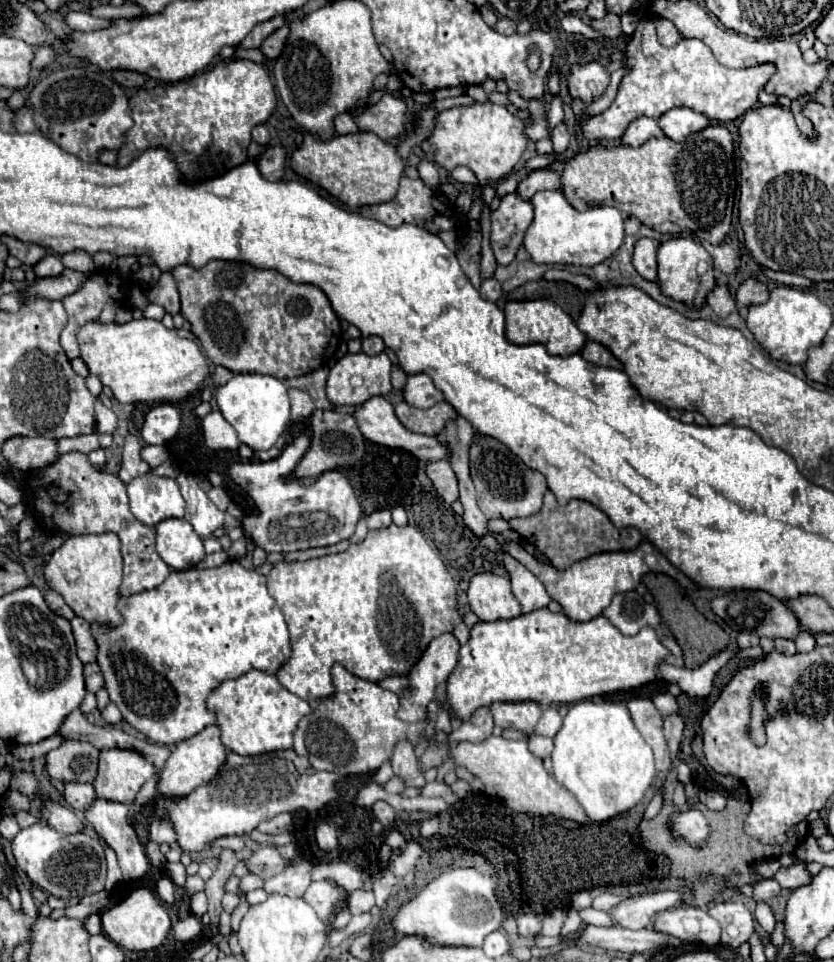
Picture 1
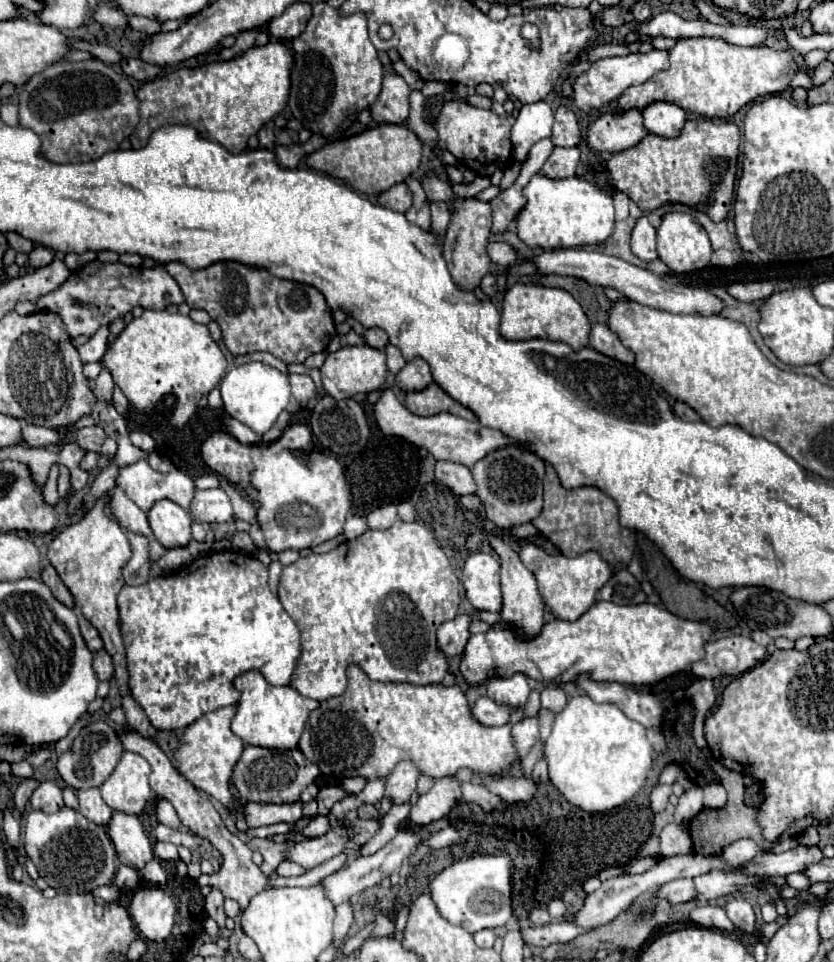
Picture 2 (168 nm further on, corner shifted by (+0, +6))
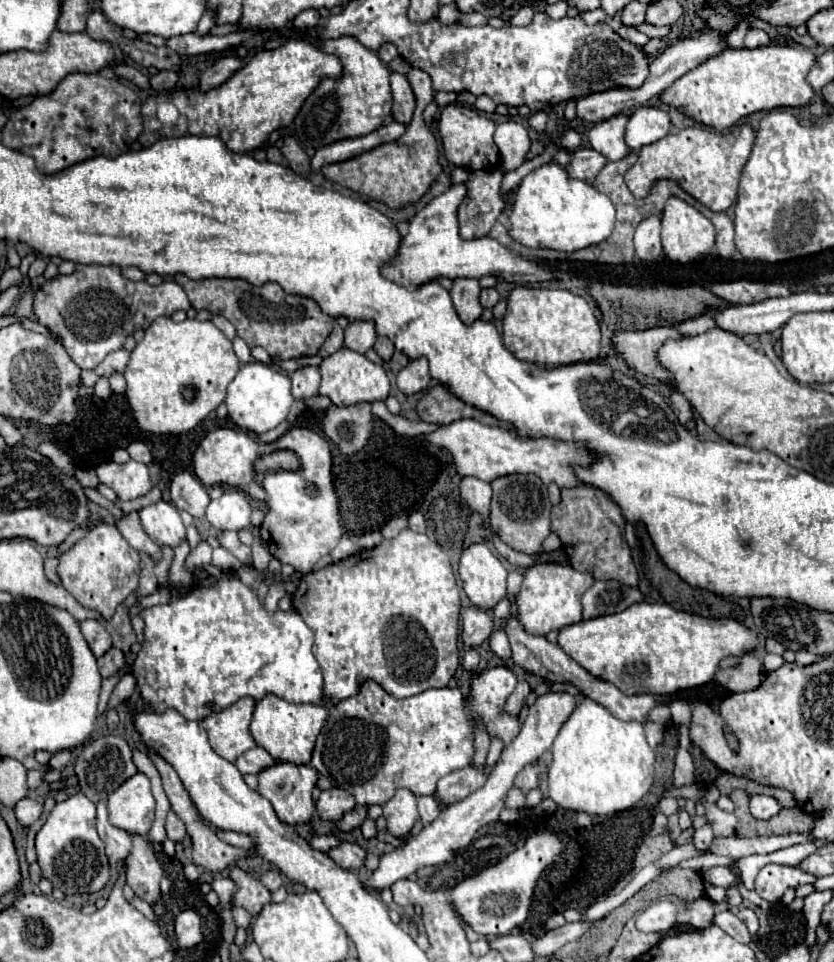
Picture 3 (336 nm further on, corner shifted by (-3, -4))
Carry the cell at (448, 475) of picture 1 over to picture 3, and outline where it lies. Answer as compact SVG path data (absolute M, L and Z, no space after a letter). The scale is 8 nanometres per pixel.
M462 478L460 494L472 510L488 516L490 498L492 498L492 488L490 488L488 482L482 482L480 478Z

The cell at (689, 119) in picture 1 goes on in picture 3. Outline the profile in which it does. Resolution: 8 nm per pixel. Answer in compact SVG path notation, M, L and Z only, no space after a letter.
M640 106L628 118L626 124L626 146L634 152L642 146L654 144L670 132L670 118L664 110L654 106Z

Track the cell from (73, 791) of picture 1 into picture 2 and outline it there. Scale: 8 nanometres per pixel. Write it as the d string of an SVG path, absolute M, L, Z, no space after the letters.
M99 788L79 790L77 798L79 798L79 812L87 820L91 820L95 824L107 824L107 820L111 818L111 808L103 802Z

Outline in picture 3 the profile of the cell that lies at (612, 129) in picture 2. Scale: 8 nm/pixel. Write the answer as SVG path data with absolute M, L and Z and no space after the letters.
M618 114L610 120L594 124L588 132L590 146L600 154L604 154L608 160L622 160L624 156L628 156L630 150L624 144L626 122L628 122L628 116Z

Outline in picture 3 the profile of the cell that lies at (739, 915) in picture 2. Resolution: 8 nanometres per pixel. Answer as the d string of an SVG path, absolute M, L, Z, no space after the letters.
M740 906L738 910L738 918L748 926L750 934L756 934L758 932L758 916L752 908L746 908L746 906Z

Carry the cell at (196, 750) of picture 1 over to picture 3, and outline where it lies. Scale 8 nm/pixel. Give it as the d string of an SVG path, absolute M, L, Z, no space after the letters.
M240 698L230 708L210 714L202 720L210 746L218 756L234 762L242 752L256 746L254 738L250 736L254 704L254 698Z

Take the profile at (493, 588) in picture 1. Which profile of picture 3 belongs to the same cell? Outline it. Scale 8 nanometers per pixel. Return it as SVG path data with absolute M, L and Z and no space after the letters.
M470 544L460 554L458 574L464 582L464 592L478 608L494 608L500 598L506 596L504 564L490 552L486 544Z

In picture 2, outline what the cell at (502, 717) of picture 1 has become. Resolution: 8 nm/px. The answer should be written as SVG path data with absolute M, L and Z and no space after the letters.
M515 674L511 678L493 678L487 684L487 696L497 704L507 704L511 710L525 706L529 698L529 684L523 674Z

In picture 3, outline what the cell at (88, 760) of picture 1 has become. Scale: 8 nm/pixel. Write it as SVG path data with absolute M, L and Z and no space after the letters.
M108 734L108 736L100 736L94 742L90 742L82 754L76 758L76 776L80 780L80 790L92 800L92 802L100 802L106 800L122 782L126 782L130 776L134 776L138 772L138 768L132 762L132 750L126 744L124 738Z

